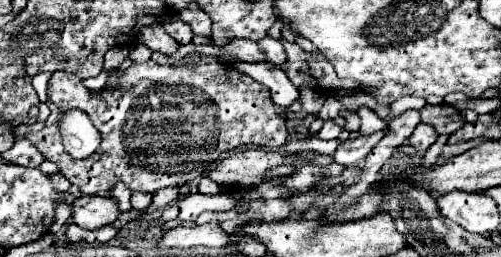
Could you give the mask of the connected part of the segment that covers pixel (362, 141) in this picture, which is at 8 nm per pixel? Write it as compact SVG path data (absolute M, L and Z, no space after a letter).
M377 134L375 136L359 136L355 140L345 140L337 152L335 152L335 162L341 164L341 166L351 166L351 164L357 164L361 162L369 152L371 148L377 144Z

